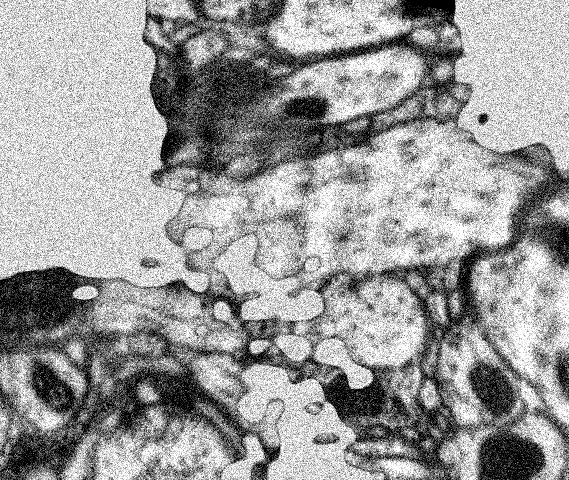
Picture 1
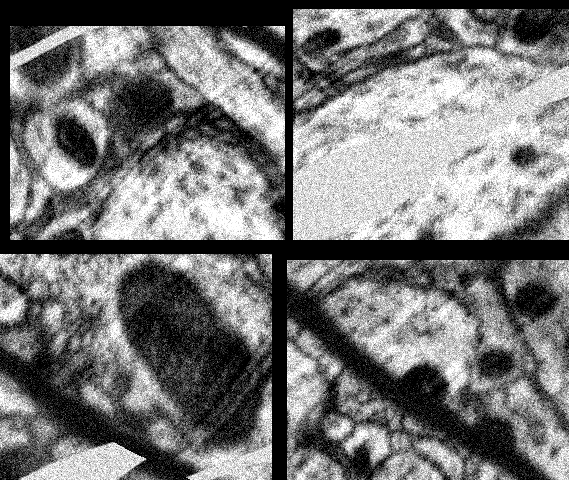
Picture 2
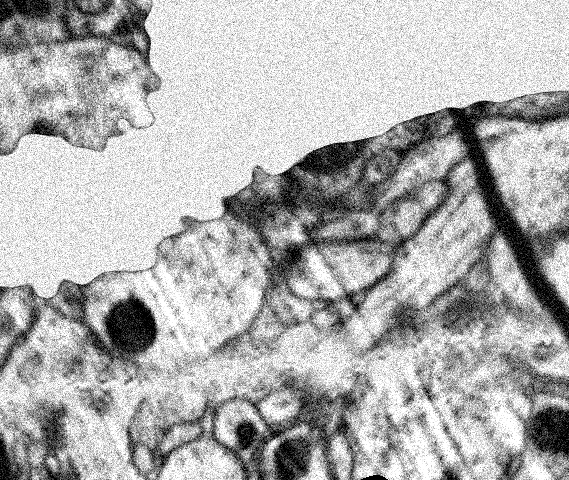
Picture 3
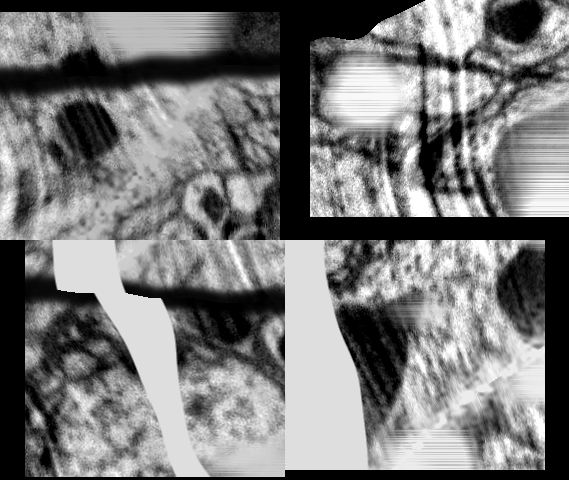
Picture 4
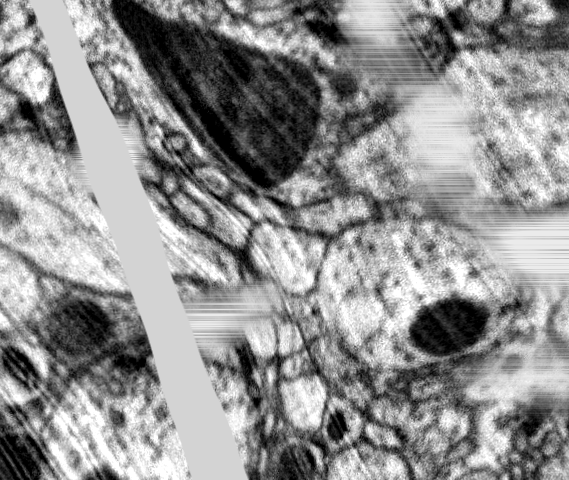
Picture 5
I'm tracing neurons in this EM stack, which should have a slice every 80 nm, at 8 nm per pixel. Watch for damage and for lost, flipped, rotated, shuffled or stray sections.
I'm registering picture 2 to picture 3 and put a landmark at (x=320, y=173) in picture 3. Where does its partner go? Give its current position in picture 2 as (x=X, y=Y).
(x=225, y=447)

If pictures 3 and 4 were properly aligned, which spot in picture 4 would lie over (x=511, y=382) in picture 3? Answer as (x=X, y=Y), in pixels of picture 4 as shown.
(x=263, y=390)

